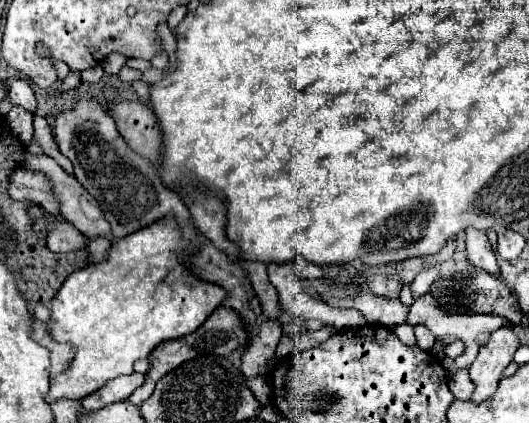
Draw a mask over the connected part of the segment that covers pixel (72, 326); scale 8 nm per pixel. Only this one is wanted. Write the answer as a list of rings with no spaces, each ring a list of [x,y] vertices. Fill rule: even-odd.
[[[158,220],[158,224],[150,224],[148,228],[142,228],[142,232],[134,232],[134,236],[114,240],[110,256],[102,264],[90,264],[66,278],[48,306],[52,314],[52,320],[48,322],[48,334],[52,340],[72,344],[76,348],[76,354],[70,360],[68,368],[50,380],[50,404],[62,398],[82,400],[102,388],[108,380],[120,374],[132,374],[136,360],[150,356],[150,352],[166,340],[192,334],[210,316],[210,312],[214,312],[214,308],[222,304],[222,300],[226,298],[226,292],[222,292],[222,288],[194,278],[178,262],[178,254],[186,252],[192,246],[194,244],[182,240],[178,224],[174,224],[174,220]]]

